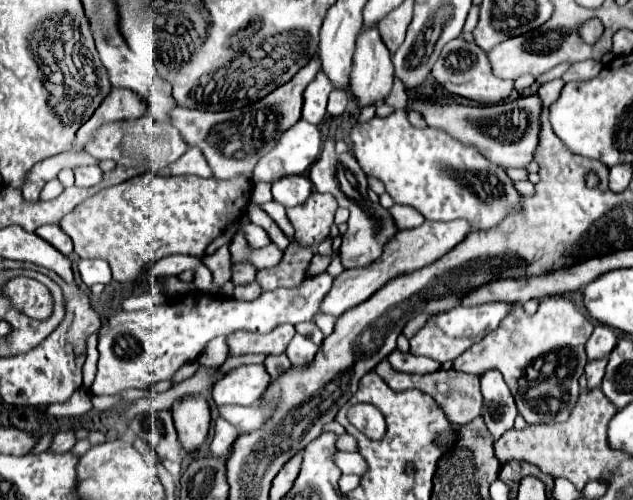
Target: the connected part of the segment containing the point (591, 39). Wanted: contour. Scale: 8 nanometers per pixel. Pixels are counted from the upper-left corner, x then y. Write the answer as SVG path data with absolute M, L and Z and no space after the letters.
M593 19L593 21L581 23L581 25L577 27L577 33L579 33L581 41L585 41L585 43L595 43L595 39L599 39L601 33L603 33L603 25L601 25L599 19Z

